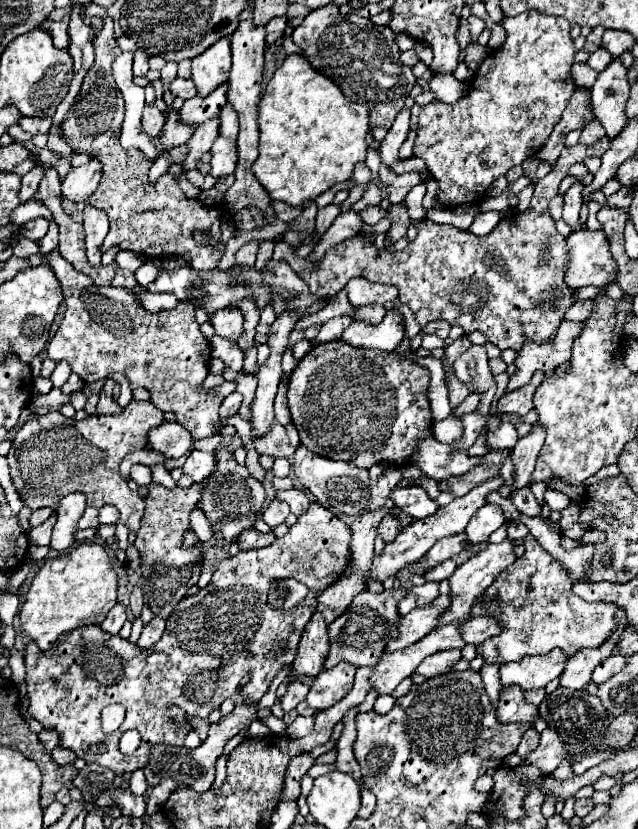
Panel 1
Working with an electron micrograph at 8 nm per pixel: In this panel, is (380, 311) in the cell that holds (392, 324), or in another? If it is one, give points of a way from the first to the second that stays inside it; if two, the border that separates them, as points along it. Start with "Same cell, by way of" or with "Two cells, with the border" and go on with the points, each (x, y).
Two cells, with the border (353, 319), (363, 320), (369, 322), (370, 324), (378, 325), (382, 323), (382, 320), (384, 320), (386, 314), (390, 311), (390, 309)

